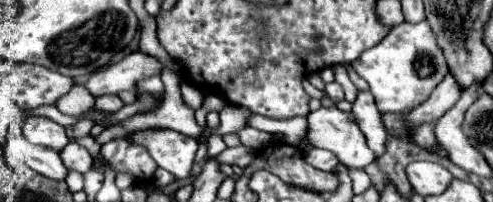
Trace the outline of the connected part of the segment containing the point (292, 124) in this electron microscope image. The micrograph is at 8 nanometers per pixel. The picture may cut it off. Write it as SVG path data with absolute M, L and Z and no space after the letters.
M251 115L249 125L257 127L261 131L267 131L267 133L285 133L287 135L285 143L299 145L299 141L305 137L305 131L307 131L307 117L295 117L295 119L287 119L287 121L275 121L275 119Z

